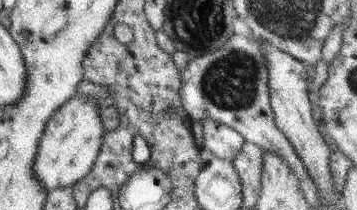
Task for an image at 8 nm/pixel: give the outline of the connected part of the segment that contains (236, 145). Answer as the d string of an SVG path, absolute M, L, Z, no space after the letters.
M213 119L203 120L203 148L217 158L235 161L246 140L235 129Z

